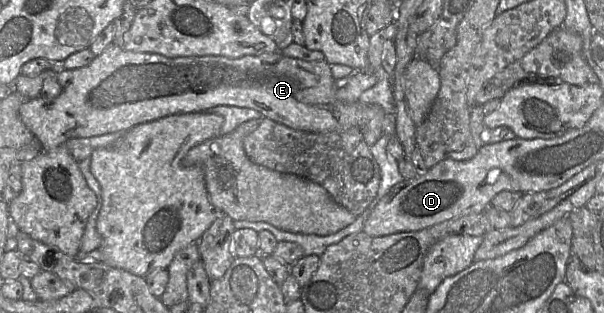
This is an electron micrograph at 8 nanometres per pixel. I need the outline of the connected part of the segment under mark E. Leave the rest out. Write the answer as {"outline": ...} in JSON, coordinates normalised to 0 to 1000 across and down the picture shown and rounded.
{"outline":[[[182,141],[166,176],[159,179],[152,198],[142,214],[124,224],[101,224],[93,230],[93,252],[103,278],[101,300],[88,323],[76,323],[70,313],[56,313],[41,323],[31,351],[35,383],[41,403],[55,425],[73,482],[86,482],[123,441],[149,441],[169,435],[190,422],[209,422],[210,415],[228,403],[232,396],[260,387],[263,380],[308,361],[333,361],[341,358],[348,345],[358,339],[387,339],[397,345],[411,345],[427,358],[435,377],[442,377],[454,390],[472,399],[478,409],[515,422],[536,425],[550,419],[570,419],[583,406],[598,412],[614,377],[614,345],[608,332],[596,326],[570,329],[556,313],[555,300],[555,256],[550,243],[548,208],[541,195],[503,195],[498,188],[472,182],[464,163],[454,169],[437,169],[430,176],[411,176],[396,185],[376,185],[369,179],[334,179],[334,182],[293,182],[278,185],[270,176],[255,169],[220,169],[207,163],[194,144]]]}

